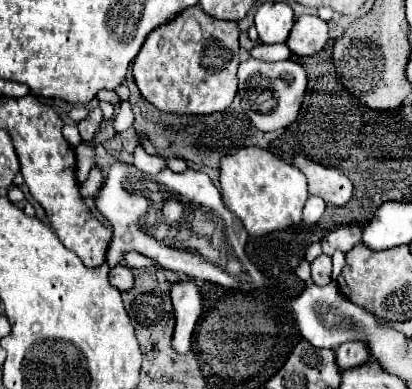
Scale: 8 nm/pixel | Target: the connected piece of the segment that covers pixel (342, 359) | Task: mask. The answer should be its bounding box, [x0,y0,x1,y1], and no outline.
[337,340,371,370]

